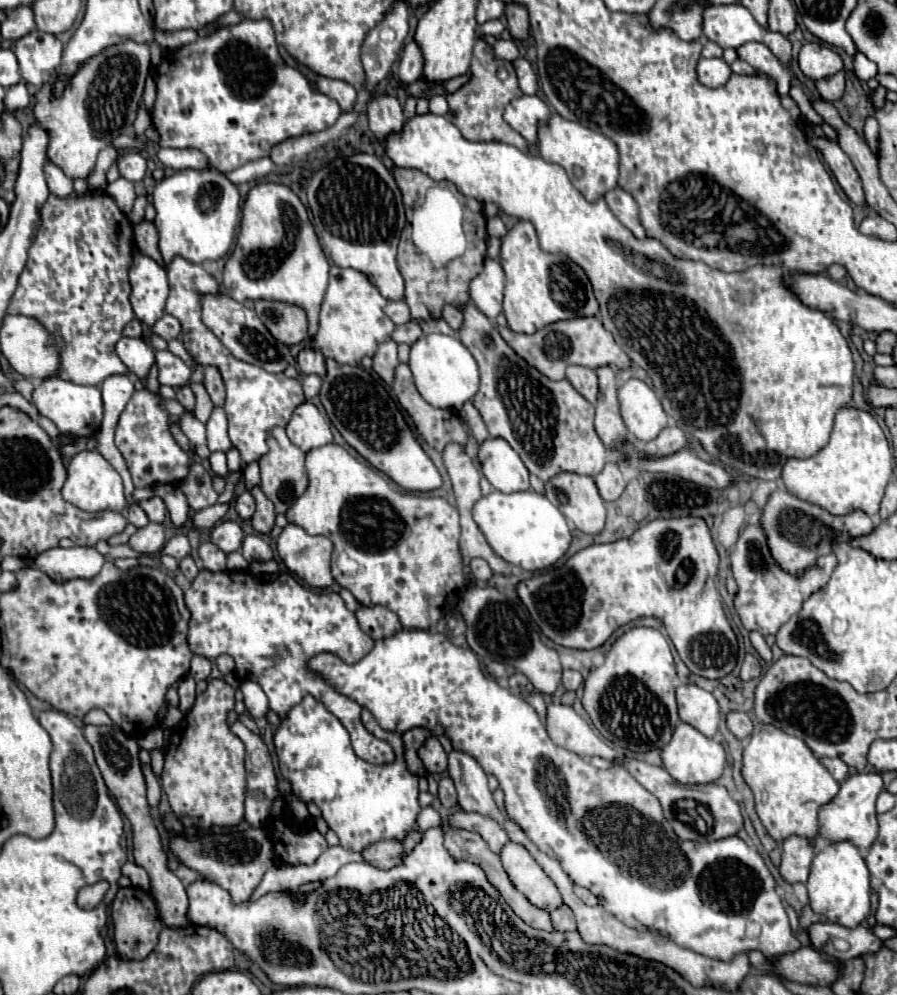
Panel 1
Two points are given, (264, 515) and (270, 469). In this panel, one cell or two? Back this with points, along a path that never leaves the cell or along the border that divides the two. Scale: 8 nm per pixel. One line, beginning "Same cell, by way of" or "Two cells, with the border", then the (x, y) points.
Two cells, with the border (259, 485), (261, 487), (261, 490), (265, 493), (265, 496), (267, 496), (267, 498), (269, 498), (269, 500), (273, 502), (276, 513)

